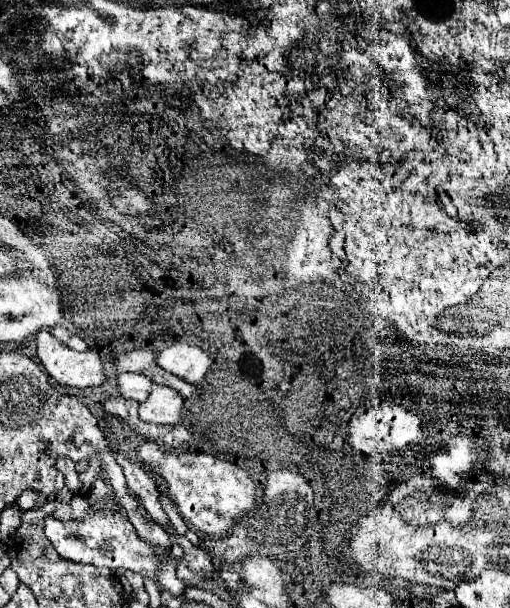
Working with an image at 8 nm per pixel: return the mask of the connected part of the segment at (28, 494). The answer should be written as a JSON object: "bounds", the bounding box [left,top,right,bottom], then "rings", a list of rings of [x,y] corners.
{"bounds":[17,491,39,511],"rings":[[[25,491],[25,493],[21,493],[21,497],[19,497],[17,503],[19,503],[21,511],[33,509],[33,507],[39,505],[39,493],[35,493],[35,491]]]}

